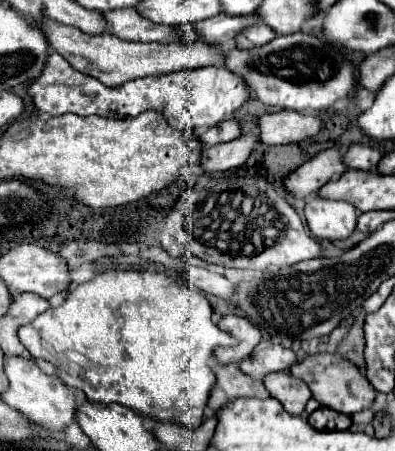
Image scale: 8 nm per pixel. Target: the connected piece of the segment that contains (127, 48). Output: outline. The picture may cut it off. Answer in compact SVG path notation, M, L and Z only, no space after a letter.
M42 21L38 23L42 33L46 35L52 49L56 49L74 69L96 77L108 87L122 85L130 79L146 77L146 75L166 75L182 69L196 69L208 65L224 65L226 51L220 45L210 45L206 41L196 43L136 43L122 41L116 35L86 35L74 27L66 27L60 23Z

